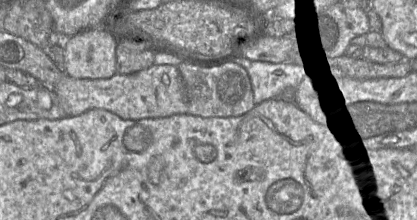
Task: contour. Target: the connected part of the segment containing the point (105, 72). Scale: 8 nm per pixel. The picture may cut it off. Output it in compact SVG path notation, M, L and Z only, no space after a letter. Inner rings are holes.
M89 28L69 38L60 38L64 42L66 74L79 79L108 79L116 71L116 48L118 43L104 29Z

